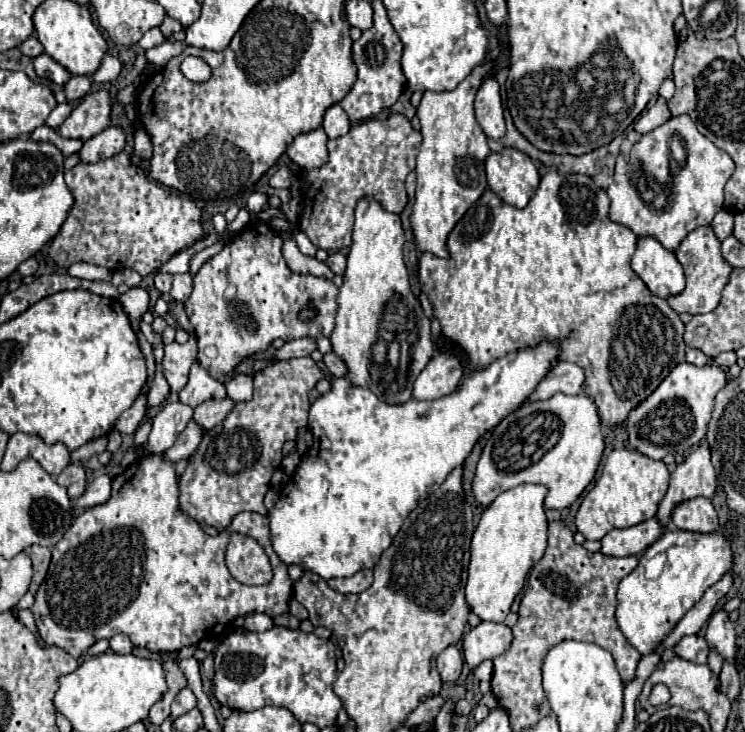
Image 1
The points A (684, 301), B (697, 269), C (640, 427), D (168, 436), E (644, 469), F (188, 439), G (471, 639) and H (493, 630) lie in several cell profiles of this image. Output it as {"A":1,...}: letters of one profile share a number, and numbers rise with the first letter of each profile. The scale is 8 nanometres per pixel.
{"A":1,"B":1,"C":2,"D":3,"E":4,"F":5,"G":6,"H":6}

